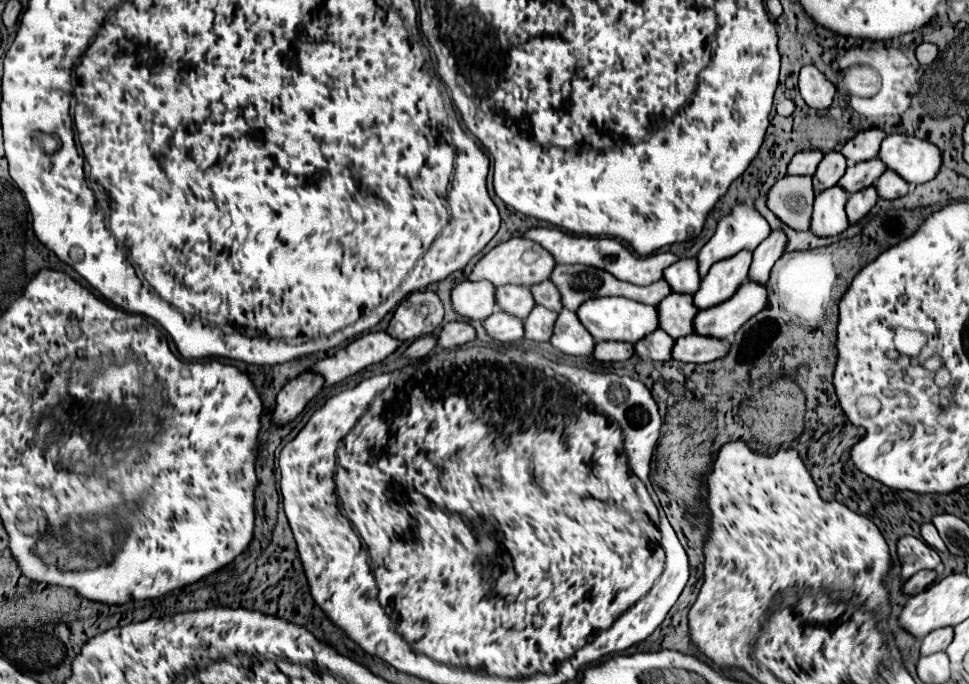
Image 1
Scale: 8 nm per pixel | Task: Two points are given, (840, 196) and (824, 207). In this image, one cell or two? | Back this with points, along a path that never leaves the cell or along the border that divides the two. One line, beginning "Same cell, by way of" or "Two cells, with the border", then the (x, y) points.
Same cell, by way of (827, 209)

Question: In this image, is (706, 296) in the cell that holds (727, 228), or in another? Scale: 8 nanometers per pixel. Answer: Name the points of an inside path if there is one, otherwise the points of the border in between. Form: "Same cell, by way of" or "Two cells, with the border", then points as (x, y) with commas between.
Two cells, with the border (702, 277), (706, 276), (710, 268), (720, 260), (727, 260), (729, 257), (735, 256), (738, 252), (744, 250), (752, 252)

